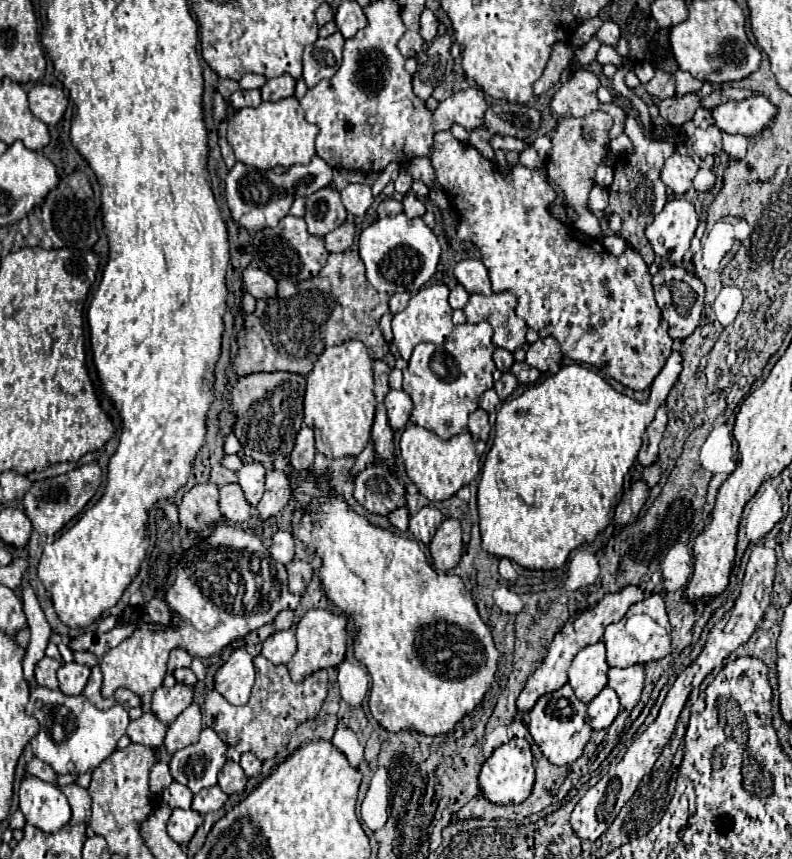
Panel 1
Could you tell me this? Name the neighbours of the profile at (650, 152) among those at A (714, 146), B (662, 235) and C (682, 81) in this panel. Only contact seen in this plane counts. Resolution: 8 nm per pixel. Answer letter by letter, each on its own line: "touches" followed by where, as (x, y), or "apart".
A: apart
B: touches (648, 225)
C: apart

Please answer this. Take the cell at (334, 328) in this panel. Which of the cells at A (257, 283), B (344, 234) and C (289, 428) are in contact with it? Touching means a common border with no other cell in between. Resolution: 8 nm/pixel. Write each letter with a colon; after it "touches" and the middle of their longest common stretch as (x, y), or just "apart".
A: touches (272, 296)
B: touches (339, 251)
C: touches (273, 371)

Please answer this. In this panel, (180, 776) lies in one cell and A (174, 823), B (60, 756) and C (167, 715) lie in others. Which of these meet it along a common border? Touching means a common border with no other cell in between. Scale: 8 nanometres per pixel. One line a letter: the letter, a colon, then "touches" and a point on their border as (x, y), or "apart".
A: apart
B: apart
C: apart

